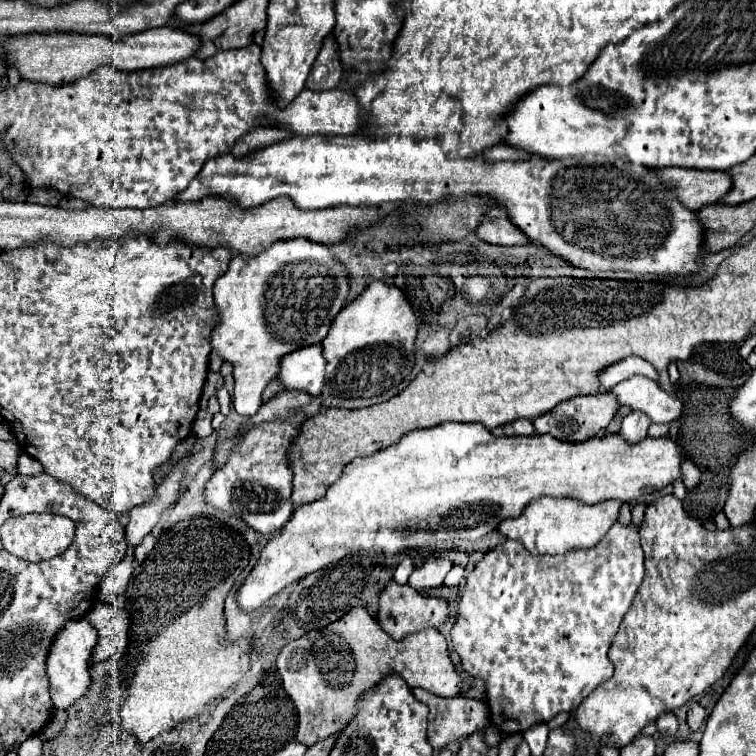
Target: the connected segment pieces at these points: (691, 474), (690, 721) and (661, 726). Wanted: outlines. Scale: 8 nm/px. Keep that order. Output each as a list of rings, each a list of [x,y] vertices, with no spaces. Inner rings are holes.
[[[685,459],[683,461],[683,483],[689,491],[699,483],[699,477],[701,477],[701,471],[697,469],[697,465],[693,465],[689,459]]]
[[[693,701],[689,705],[689,711],[687,711],[687,725],[689,725],[689,731],[695,733],[705,721],[705,709],[701,707],[699,701]]]
[[[671,713],[659,715],[659,719],[657,719],[657,729],[661,731],[661,735],[673,737],[673,735],[677,733],[677,719],[675,719],[675,715],[671,715]]]

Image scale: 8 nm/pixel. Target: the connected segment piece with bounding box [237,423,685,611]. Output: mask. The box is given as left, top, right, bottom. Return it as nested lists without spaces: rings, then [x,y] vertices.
[[[443,423],[431,429],[409,431],[399,443],[349,463],[323,499],[299,505],[287,521],[285,531],[271,537],[263,547],[257,565],[237,593],[237,601],[243,611],[255,611],[295,579],[347,555],[395,555],[409,549],[429,549],[429,553],[435,553],[457,549],[459,541],[481,539],[497,529],[501,521],[521,515],[529,501],[543,495],[571,495],[585,503],[601,503],[607,499],[623,499],[629,503],[681,479],[683,457],[677,439],[671,437],[645,437],[641,443],[631,445],[619,433],[613,433],[583,443],[565,443],[553,435],[537,433],[529,437],[493,437],[481,423]]]

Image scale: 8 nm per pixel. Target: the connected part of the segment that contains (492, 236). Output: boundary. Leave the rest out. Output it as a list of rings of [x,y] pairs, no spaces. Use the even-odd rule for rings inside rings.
[[[487,207],[487,215],[475,229],[475,235],[491,245],[525,245],[529,239],[507,219],[501,207]]]

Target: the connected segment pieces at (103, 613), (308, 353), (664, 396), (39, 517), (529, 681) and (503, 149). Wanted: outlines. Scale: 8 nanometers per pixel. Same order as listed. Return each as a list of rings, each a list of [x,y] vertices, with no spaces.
[[[97,603],[85,619],[99,631],[99,641],[91,659],[93,663],[127,651],[129,641],[127,609],[119,609],[111,603]]]
[[[311,345],[285,355],[279,379],[283,381],[285,389],[303,389],[311,395],[319,395],[325,383],[323,347]]]
[[[627,379],[627,383],[619,383],[611,391],[619,397],[619,405],[647,413],[653,423],[671,423],[683,413],[681,397],[671,395],[651,379]]]
[[[35,513],[29,517],[15,517],[9,519],[3,527],[1,527],[1,541],[3,547],[13,553],[19,555],[21,559],[27,561],[43,561],[43,559],[53,559],[55,555],[61,555],[73,539],[73,521],[67,517],[59,517],[59,515],[49,515],[49,513]]]
[[[615,523],[607,535],[589,549],[571,549],[567,553],[561,555],[531,555],[523,543],[519,541],[505,541],[503,545],[497,545],[495,549],[487,551],[483,555],[483,559],[475,565],[475,569],[469,575],[469,583],[465,585],[465,591],[461,593],[459,599],[459,617],[457,623],[451,631],[453,635],[453,647],[461,657],[461,665],[463,671],[469,673],[471,677],[481,677],[487,683],[487,701],[489,701],[489,709],[491,709],[491,719],[493,725],[499,727],[499,731],[503,733],[519,733],[525,725],[533,727],[535,723],[543,723],[549,721],[553,715],[561,713],[561,711],[573,711],[575,707],[581,705],[581,701],[603,681],[607,681],[613,675],[613,663],[607,657],[611,641],[617,633],[617,627],[623,619],[623,615],[627,613],[627,607],[631,605],[631,599],[635,597],[635,591],[639,589],[639,583],[643,581],[643,551],[639,547],[639,531],[633,525],[619,525]]]
[[[503,143],[493,145],[489,151],[485,151],[485,155],[491,157],[493,161],[507,161],[507,159],[523,159],[523,157],[531,157],[531,155],[525,153],[525,151],[507,147],[507,145],[503,145]]]

